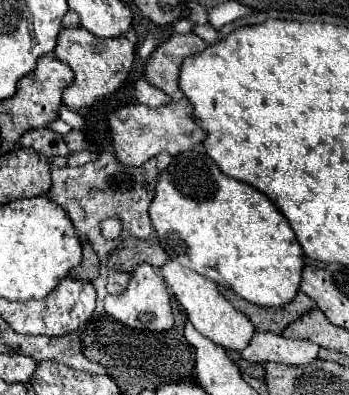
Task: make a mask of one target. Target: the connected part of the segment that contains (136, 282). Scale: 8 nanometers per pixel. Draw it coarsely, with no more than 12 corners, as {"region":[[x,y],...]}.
{"region":[[139,265],[105,309],[133,329],[167,331],[173,309],[157,271]]}

